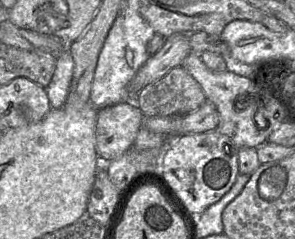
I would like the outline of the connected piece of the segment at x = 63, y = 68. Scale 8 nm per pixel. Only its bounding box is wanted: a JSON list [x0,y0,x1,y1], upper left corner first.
[44,44,74,109]

